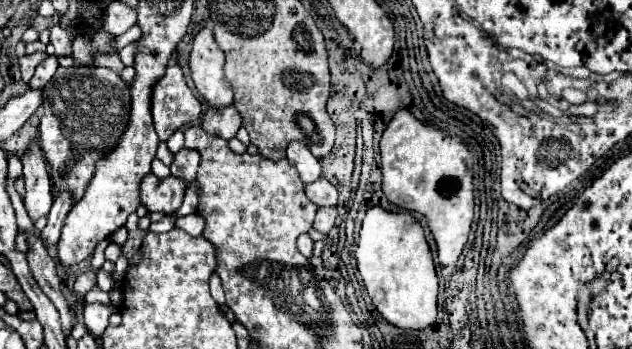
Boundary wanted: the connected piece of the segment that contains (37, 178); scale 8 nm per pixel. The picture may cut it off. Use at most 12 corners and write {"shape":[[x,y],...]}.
{"shape":[[34,144],[22,158],[24,206],[36,222],[54,196],[44,154]]}

